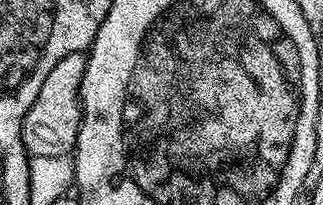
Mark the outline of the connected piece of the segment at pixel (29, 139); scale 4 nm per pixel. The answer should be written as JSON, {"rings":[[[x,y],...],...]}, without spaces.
{"rings":[[[84,53],[63,56],[63,60],[59,60],[59,64],[51,68],[51,76],[43,80],[43,88],[39,88],[39,96],[35,104],[31,104],[21,125],[21,139],[25,145],[26,154],[30,156],[72,155],[81,127],[81,85],[86,68],[87,57]]]}

